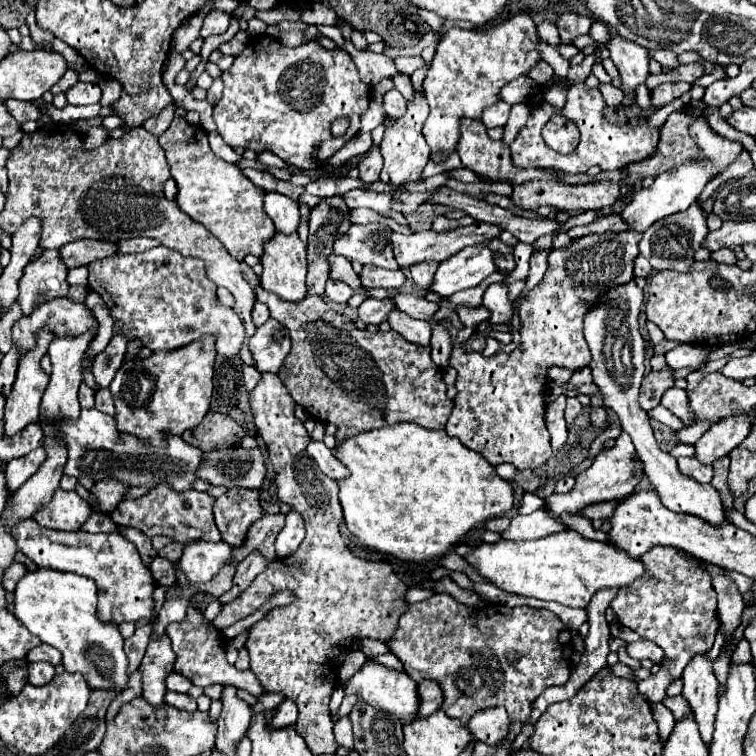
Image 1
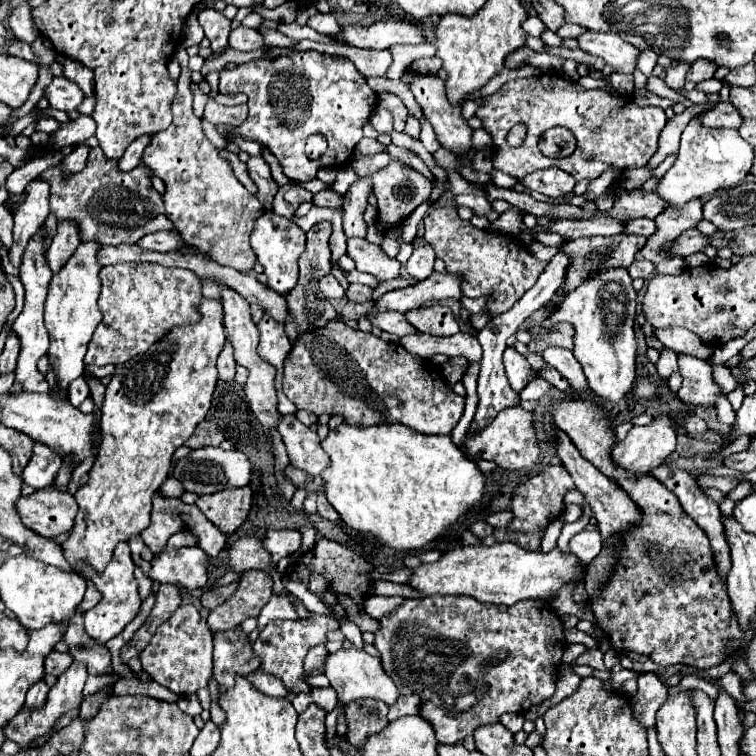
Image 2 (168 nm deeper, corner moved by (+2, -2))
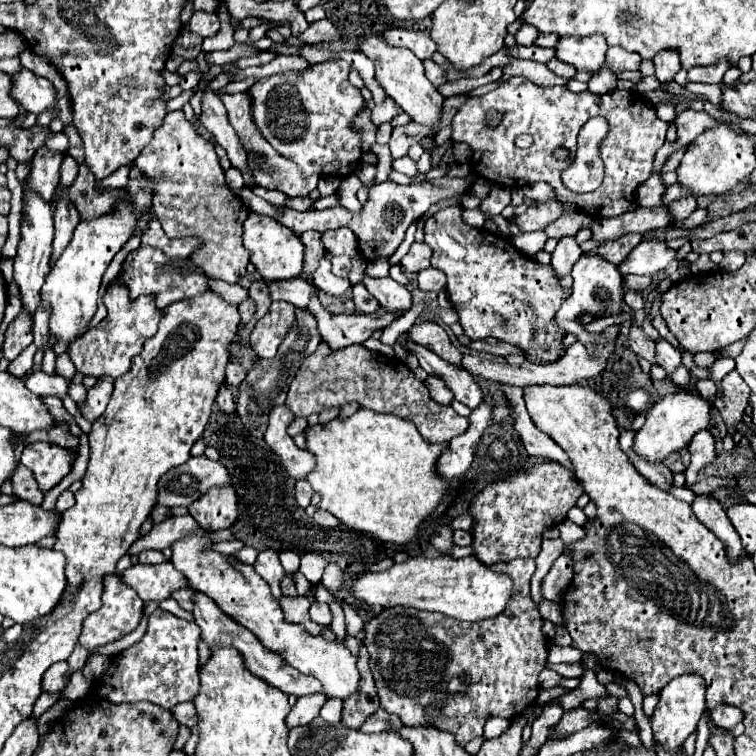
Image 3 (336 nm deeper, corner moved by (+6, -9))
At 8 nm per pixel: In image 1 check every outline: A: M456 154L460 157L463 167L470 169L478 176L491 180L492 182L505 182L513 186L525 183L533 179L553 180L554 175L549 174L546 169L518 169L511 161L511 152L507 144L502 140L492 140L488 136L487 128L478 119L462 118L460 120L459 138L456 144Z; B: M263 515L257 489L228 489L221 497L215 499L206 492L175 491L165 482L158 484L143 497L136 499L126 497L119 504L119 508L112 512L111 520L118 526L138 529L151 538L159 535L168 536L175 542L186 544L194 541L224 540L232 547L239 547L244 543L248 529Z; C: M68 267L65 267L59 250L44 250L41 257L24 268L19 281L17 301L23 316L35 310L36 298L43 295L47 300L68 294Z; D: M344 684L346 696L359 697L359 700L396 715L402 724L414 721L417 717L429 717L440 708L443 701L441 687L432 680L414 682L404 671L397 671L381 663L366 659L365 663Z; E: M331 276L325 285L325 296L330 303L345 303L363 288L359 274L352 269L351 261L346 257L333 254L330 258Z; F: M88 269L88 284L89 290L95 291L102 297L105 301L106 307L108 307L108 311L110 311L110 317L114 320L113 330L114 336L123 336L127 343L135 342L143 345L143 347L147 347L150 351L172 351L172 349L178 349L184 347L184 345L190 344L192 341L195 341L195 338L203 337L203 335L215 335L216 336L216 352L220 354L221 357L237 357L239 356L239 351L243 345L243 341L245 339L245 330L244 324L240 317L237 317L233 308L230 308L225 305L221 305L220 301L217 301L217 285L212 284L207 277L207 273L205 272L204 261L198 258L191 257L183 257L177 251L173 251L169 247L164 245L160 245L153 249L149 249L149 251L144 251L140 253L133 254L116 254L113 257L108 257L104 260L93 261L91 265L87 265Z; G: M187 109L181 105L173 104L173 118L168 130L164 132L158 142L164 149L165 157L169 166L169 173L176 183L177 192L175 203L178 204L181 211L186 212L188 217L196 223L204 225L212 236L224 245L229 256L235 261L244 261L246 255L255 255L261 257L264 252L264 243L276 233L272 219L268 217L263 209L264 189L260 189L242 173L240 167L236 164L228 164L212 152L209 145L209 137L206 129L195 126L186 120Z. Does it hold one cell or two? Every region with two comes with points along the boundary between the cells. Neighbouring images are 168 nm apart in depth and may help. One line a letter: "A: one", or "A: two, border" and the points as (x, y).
A: one
B: two, border (215, 499), (212, 505), (212, 519), (219, 530), (221, 539)
C: one
D: two, border (417, 682), (418, 699), (417, 716)
E: two, border (329, 277), (342, 280), (354, 291)
F: one
G: one

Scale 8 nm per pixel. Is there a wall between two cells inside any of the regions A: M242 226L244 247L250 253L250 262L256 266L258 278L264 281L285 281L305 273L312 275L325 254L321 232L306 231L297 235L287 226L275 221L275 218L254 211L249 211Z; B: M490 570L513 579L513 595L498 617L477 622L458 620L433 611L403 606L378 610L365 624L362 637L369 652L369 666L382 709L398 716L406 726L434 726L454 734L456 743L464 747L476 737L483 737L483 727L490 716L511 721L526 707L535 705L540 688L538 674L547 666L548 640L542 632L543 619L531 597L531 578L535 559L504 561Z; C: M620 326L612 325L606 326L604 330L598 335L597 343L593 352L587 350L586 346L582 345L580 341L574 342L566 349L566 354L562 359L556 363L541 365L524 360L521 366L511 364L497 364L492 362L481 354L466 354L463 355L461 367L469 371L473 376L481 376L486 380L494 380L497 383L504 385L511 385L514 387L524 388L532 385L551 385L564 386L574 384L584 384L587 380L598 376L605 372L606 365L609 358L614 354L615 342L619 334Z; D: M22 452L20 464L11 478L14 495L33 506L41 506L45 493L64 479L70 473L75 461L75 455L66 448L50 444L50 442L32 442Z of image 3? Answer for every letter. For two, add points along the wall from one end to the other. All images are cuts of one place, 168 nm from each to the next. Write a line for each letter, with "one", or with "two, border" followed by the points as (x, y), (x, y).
A: two, border (299, 235), (304, 246), (302, 273)
B: one
C: one
D: two, border (20, 463), (30, 470), (38, 487), (44, 493)

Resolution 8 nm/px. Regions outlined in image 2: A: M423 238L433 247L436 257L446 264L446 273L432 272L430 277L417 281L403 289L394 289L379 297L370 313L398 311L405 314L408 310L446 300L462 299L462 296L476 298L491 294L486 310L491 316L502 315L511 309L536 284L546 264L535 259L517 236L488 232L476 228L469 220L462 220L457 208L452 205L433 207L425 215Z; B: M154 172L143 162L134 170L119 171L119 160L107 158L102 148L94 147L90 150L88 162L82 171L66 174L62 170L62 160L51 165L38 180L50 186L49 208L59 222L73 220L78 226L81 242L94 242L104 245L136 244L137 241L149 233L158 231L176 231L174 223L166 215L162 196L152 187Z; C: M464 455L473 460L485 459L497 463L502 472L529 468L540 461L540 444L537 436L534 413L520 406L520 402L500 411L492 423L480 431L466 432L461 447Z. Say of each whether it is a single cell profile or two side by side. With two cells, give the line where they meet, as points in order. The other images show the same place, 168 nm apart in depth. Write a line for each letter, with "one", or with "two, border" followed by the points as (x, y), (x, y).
A: two, border (446, 271), (461, 276), (460, 285), (463, 295)
B: one
C: one

